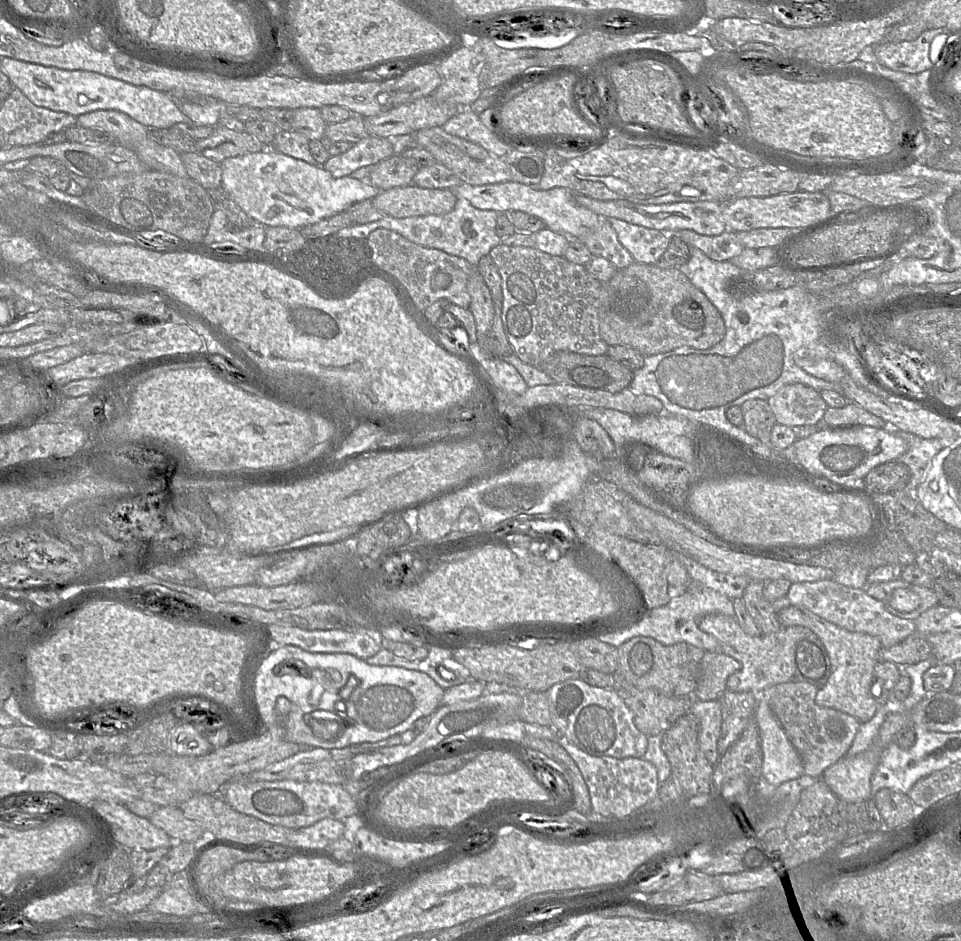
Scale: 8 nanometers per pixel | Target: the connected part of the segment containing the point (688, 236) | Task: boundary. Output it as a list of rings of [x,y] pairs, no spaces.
[[[682,230],[671,235],[678,235],[688,246],[700,249],[714,261],[728,261],[744,250],[734,231],[725,231],[718,236],[705,236],[692,230]]]

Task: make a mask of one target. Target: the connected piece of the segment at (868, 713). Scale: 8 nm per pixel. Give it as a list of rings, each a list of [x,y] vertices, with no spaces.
[[[790,605],[777,613],[782,627],[802,626],[811,630],[824,645],[831,663],[831,675],[819,688],[816,703],[820,707],[833,708],[856,718],[861,724],[875,715],[878,703],[870,695],[874,667],[880,660],[882,643],[876,636],[851,632],[814,614],[803,606]]]

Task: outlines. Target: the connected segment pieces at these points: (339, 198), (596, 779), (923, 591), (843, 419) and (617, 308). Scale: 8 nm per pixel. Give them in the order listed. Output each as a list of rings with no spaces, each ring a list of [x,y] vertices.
[[[271,148],[227,158],[220,163],[221,186],[256,224],[299,230],[346,211],[352,204],[372,200],[380,190],[369,181],[334,177],[323,166],[312,166]]]
[[[558,736],[557,741],[579,768],[587,785],[592,810],[607,818],[620,818],[632,815],[658,795],[659,781],[655,766],[642,758],[614,758],[610,756],[593,756]]]
[[[903,579],[873,583],[866,593],[882,602],[890,613],[911,621],[938,604],[932,588],[917,586]]]
[[[848,402],[844,407],[828,407],[823,421],[827,427],[871,426],[886,428],[887,423],[880,417],[872,414],[861,406]]]
[[[634,262],[626,268],[618,270],[607,283],[602,283],[599,294],[599,325],[600,335],[609,346],[629,346],[638,350],[644,356],[669,352],[681,346],[688,346],[699,350],[708,349],[722,341],[726,333],[725,322],[718,309],[678,268],[663,269],[655,265],[638,262]]]

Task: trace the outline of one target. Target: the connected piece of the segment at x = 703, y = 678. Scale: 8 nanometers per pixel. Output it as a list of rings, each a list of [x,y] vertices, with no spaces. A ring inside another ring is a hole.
[[[720,651],[705,652],[693,697],[702,701],[719,699],[727,689],[728,678],[741,668],[741,663]]]

